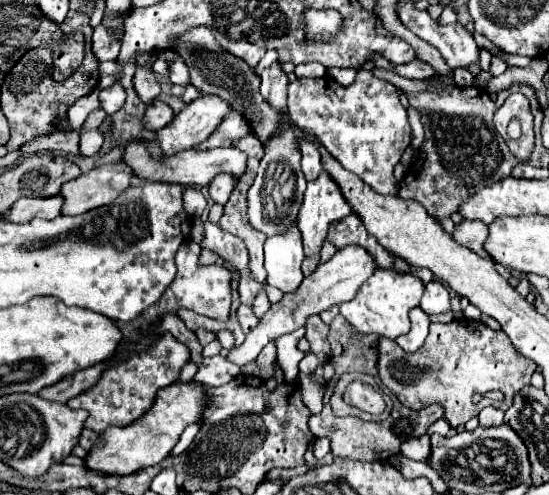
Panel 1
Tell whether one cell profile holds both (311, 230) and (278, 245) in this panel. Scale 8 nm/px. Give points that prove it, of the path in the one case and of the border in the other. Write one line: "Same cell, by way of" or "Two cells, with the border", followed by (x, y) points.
Two cells, with the border (296, 222), (298, 224), (298, 227), (300, 228), (303, 239), (303, 250), (305, 253), (305, 259), (302, 263), (301, 268), (305, 277)

